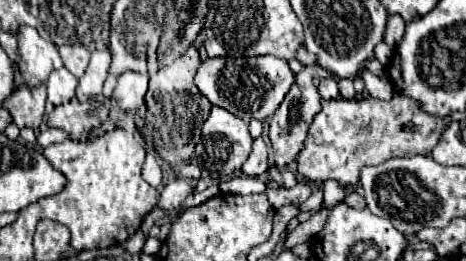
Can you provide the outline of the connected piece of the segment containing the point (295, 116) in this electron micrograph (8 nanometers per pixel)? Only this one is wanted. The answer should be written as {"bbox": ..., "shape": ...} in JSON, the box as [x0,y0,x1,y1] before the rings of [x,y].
{"bbox":[268,64,341,169],"shape":[[[318,64],[306,66],[302,73],[296,75],[296,81],[294,81],[292,89],[288,91],[288,95],[284,97],[282,105],[268,119],[268,123],[270,123],[270,143],[272,143],[272,149],[274,149],[274,161],[276,161],[278,169],[282,169],[288,163],[296,161],[296,155],[304,149],[304,139],[308,137],[308,127],[310,127],[314,115],[320,113],[322,97],[320,97],[318,89],[312,85],[314,77],[320,79],[332,78],[337,82],[341,79],[338,75],[331,75],[327,69],[322,68]]]}

